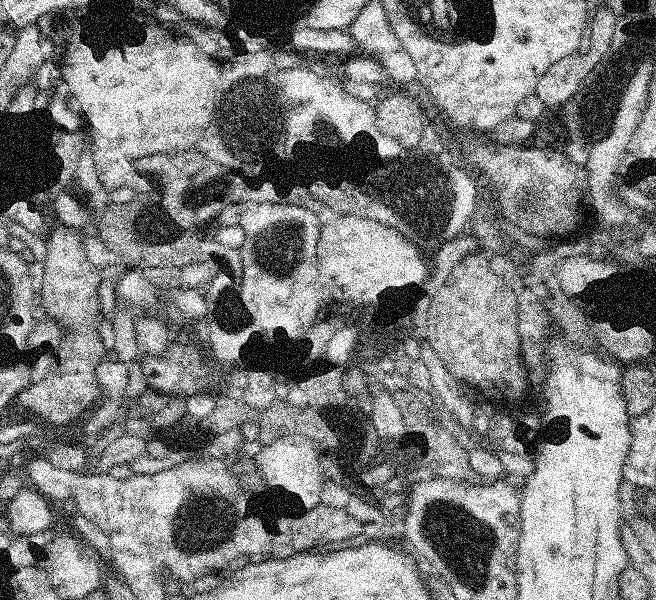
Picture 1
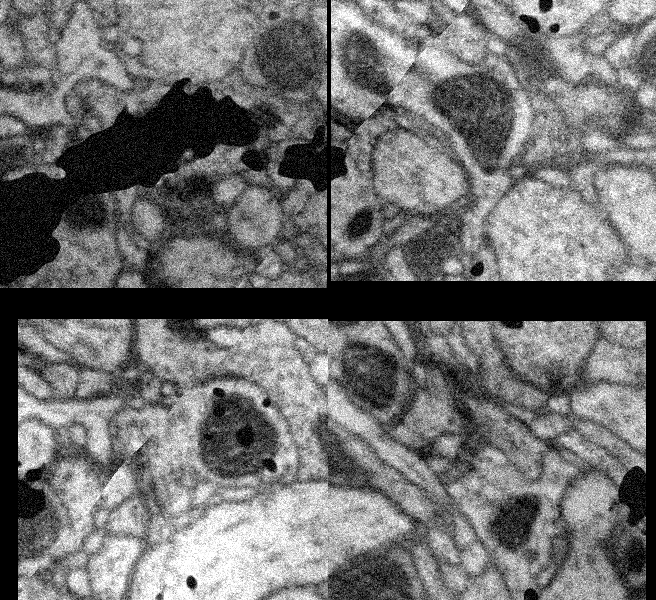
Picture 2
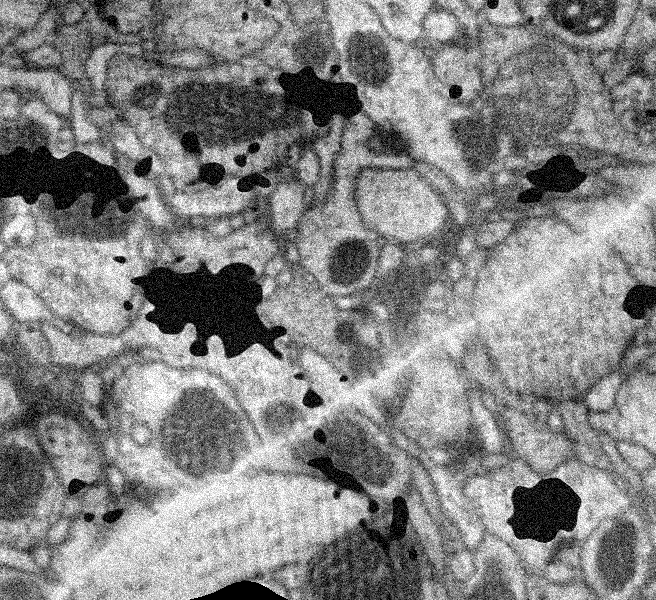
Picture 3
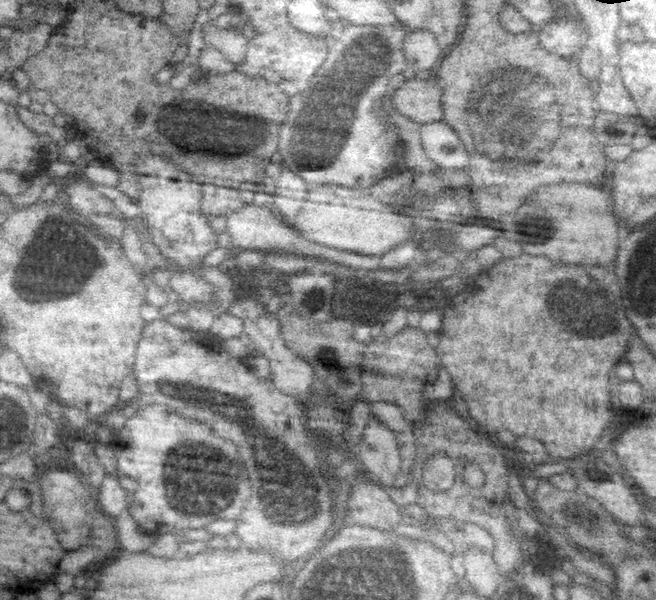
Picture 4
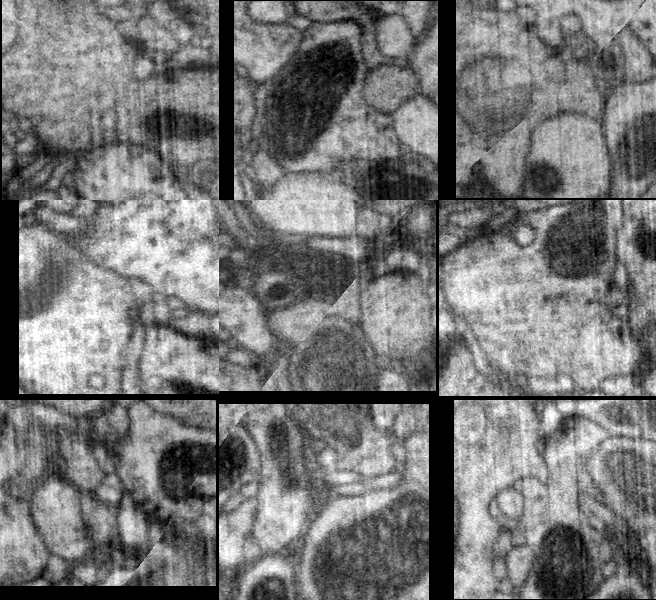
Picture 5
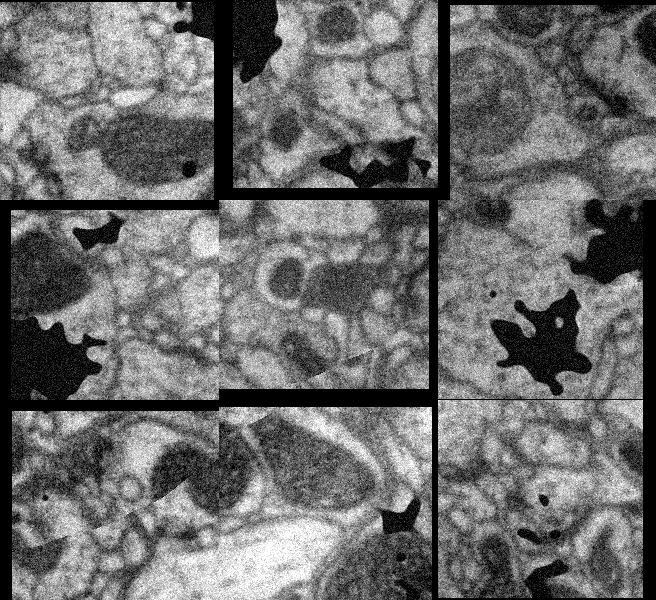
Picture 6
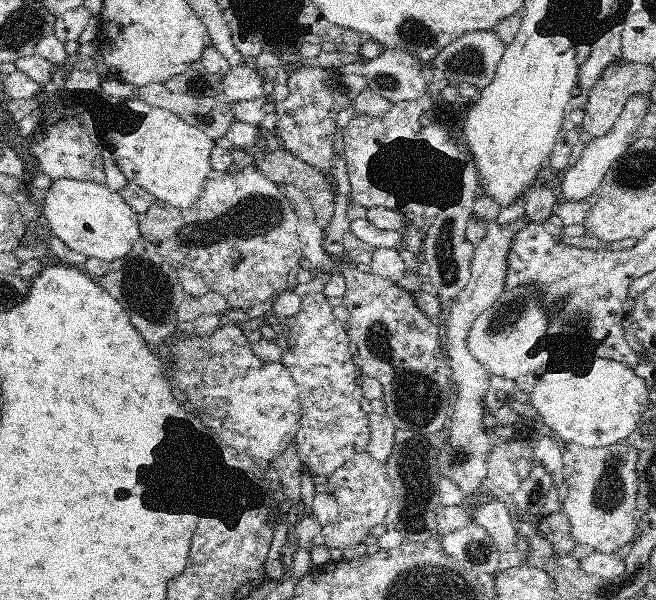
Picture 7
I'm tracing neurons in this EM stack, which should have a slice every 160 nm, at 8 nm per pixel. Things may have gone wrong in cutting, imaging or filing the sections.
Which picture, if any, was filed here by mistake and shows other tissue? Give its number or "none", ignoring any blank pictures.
7

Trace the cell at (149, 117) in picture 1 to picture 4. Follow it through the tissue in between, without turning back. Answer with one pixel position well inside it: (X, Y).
(180, 4)

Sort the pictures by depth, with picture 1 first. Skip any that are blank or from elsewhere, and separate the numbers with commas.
1, 2, 3, 6, 4, 5

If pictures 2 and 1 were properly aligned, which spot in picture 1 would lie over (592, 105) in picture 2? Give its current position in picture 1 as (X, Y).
(530, 177)

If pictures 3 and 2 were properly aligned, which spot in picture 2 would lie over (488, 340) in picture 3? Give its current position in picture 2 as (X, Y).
(478, 348)

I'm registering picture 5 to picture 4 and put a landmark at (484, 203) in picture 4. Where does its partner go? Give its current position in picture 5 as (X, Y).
(493, 157)

